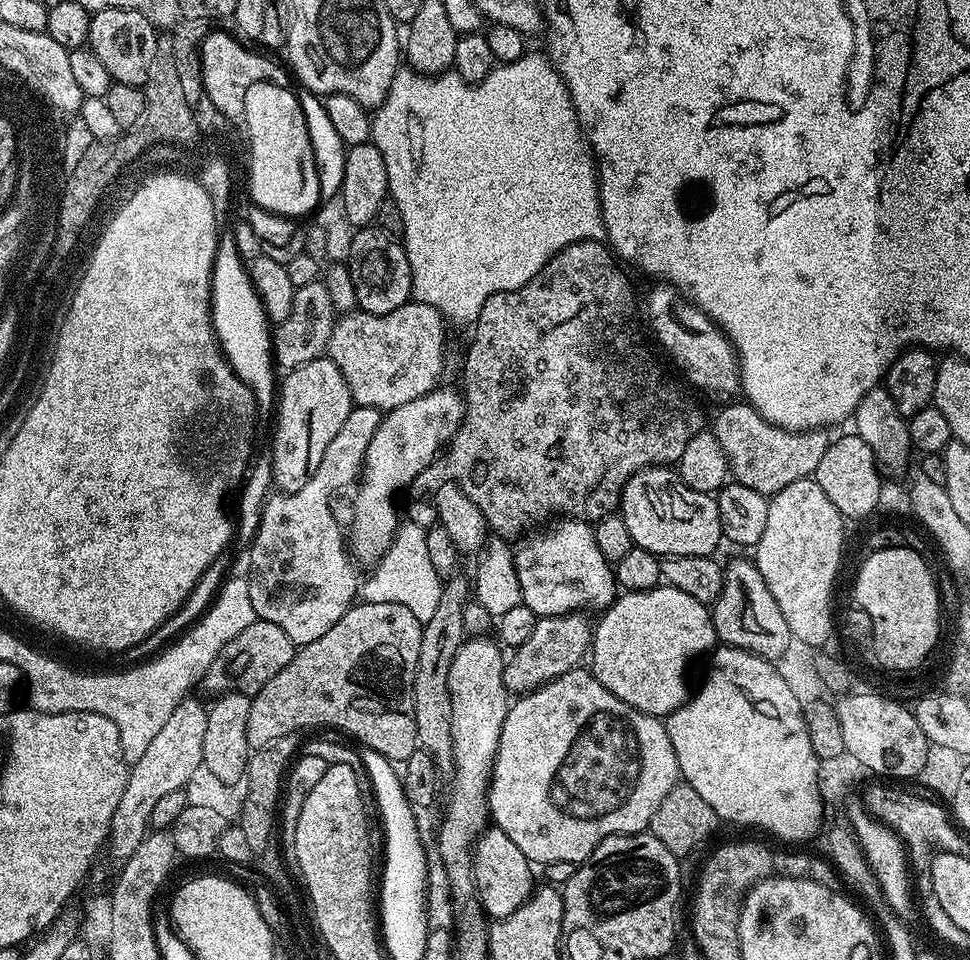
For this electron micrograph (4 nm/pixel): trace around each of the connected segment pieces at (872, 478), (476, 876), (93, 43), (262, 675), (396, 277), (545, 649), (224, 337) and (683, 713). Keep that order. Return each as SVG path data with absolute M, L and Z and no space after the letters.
M855 434L849 436L840 436L831 441L826 450L826 454L822 454L822 460L818 462L814 479L818 482L818 486L822 486L822 494L826 494L826 498L830 498L830 502L834 502L834 506L840 511L840 515L850 519L862 519L873 515L876 503L881 503L882 492L880 496L880 475L881 469L878 467L876 460L873 458L870 446L866 446L862 442L862 438Z
M485 828L474 845L471 878L471 883L476 884L474 896L483 915L492 916L493 921L505 920L507 916L514 914L514 910L526 903L534 891L532 868L533 865L526 858L526 854L522 854L522 850L518 850L518 846L514 846L514 842L506 838L501 828Z
M103 8L92 13L87 47L98 54L117 84L138 88L148 83L150 66L156 57L158 29L144 16L147 15L139 8Z
M258 618L233 640L226 642L226 646L222 646L218 658L214 658L214 662L210 662L210 668L206 670L202 687L211 694L233 690L255 694L262 686L266 686L266 682L270 682L270 678L274 678L274 674L278 674L292 661L296 649L297 645L292 643L282 626L274 626L274 622Z
M365 226L352 237L352 245L346 254L346 265L353 279L354 294L361 312L375 316L390 314L398 306L409 303L412 295L412 271L403 243L375 226Z
M567 612L565 616L541 616L537 619L530 638L526 638L522 646L511 649L505 659L504 684L509 693L523 694L539 688L541 684L549 684L551 680L557 680L562 674L572 672L585 663L592 647L594 628L584 616L587 615Z
M232 234L221 235L216 242L216 257L212 263L212 327L232 373L251 390L257 413L271 417L278 396L278 375L272 354L270 321L260 305L248 277L246 261L239 256Z
M727 646L717 647L711 656L712 669L704 685L697 692L695 689L684 705L664 720L664 729L670 734L670 746L674 746L683 783L698 790L721 821L749 824L780 840L811 841L824 824L826 804L821 799L818 761L806 734L804 710L799 708L786 678L782 678L773 661Z

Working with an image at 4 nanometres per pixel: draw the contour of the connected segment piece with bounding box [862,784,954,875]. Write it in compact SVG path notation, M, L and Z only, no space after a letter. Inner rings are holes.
M874 784L867 788L865 794L863 792L862 802L871 815L902 839L911 869L915 873L916 871L924 875L931 873L933 860L938 853L952 851L952 848L932 848L932 852L928 852L928 840L924 840L924 836L928 836L928 832L948 832L948 828L954 825L951 815L939 801L932 802L922 796ZM924 856L928 856L928 860L924 860Z

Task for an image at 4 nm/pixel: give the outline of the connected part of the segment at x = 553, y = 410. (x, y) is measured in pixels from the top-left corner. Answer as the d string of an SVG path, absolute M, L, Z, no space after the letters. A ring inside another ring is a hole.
M601 241L574 242L563 248L554 258L550 258L550 262L546 262L546 266L542 266L540 273L530 282L526 282L526 286L509 292L496 292L490 298L486 298L486 306L482 306L480 317L474 321L476 333L472 336L472 345L469 346L468 353L464 356L464 388L462 387L464 420L443 453L444 461L442 461L442 456L434 470L418 474L414 481L414 488L420 492L426 491L427 488L435 490L440 487L442 482L451 481L461 488L463 494L466 494L471 502L474 502L487 520L487 527L493 533L496 531L500 536L517 535L516 537L519 537L521 535L519 532L535 516L548 516L551 512L557 512L557 517L560 518L589 522L600 520L603 516L613 515L620 502L620 492L623 490L625 482L634 473L653 466L672 466L680 461L682 450L686 450L686 442L690 442L690 438L694 438L694 434L698 434L705 427L706 416L704 420L703 414L696 409L695 402L664 373L663 366L652 357L652 352L648 349L638 328L639 324L642 324L642 320L641 317L640 320L636 317L636 300L632 297L632 288L628 285L627 278L620 273L619 266L621 267L617 257ZM596 378L602 382L600 390L604 390L604 392L608 392L608 390L612 392L612 380L614 380L614 390L616 390L616 380L618 380L618 388L624 394L622 398L628 398L626 412L624 412L626 414L624 418L632 420L626 424L628 440L616 440L616 436L606 436L606 440L602 440L602 436L594 434L590 430L590 426L586 426L582 420L578 422L572 418L570 408L574 406L574 400L576 400L576 404L584 404L584 402L578 402L580 398L584 398L582 390L588 388L590 384L596 384Z

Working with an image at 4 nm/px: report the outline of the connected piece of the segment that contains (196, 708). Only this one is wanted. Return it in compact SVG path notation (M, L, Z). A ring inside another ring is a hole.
M189 694L183 700L174 706L170 713L170 718L158 734L154 734L154 739L150 746L146 746L142 758L138 758L128 770L128 781L126 790L122 790L122 798L118 798L118 807L114 810L114 818L110 818L108 827L108 839L106 841L106 852L116 859L116 862L123 862L138 850L138 846L147 838L154 814L154 805L162 799L165 794L171 794L172 791L179 788L187 789L188 783L192 780L192 775L201 771L204 759L202 758L202 742L206 739L206 718L208 717L208 708L200 700L195 700L195 695Z

